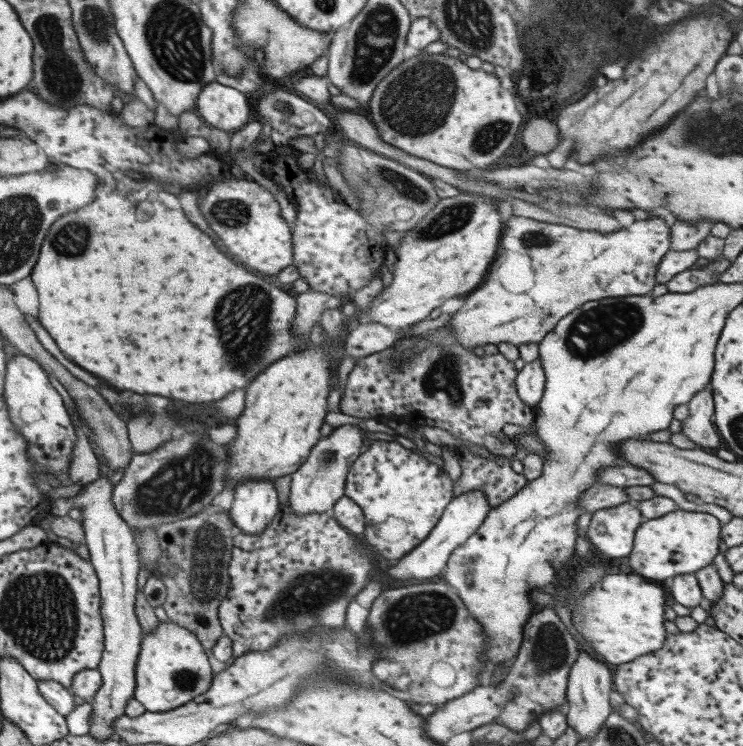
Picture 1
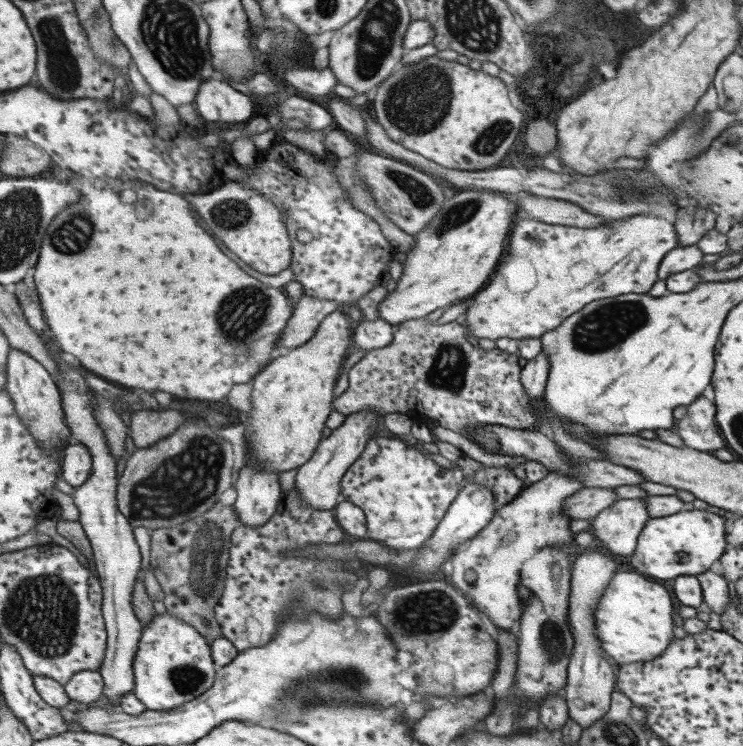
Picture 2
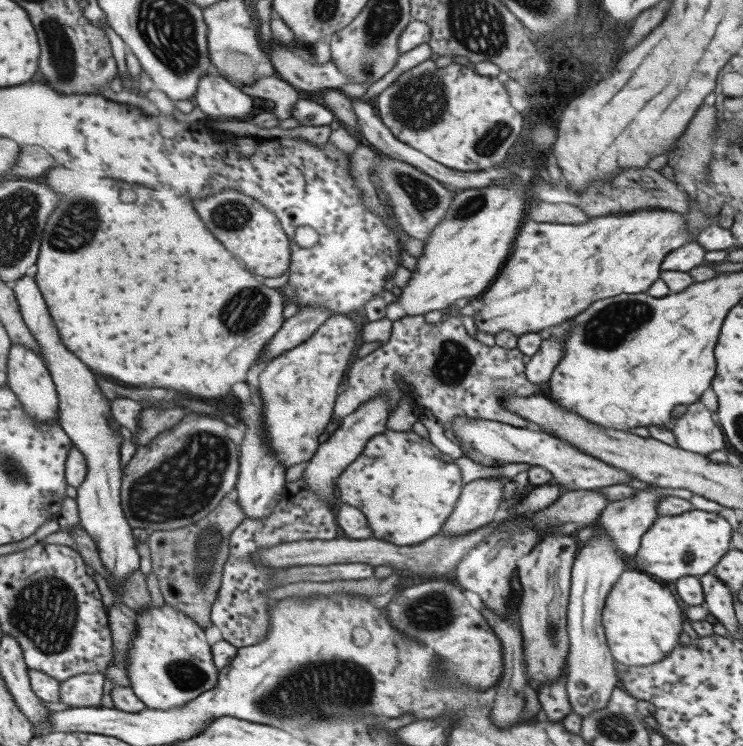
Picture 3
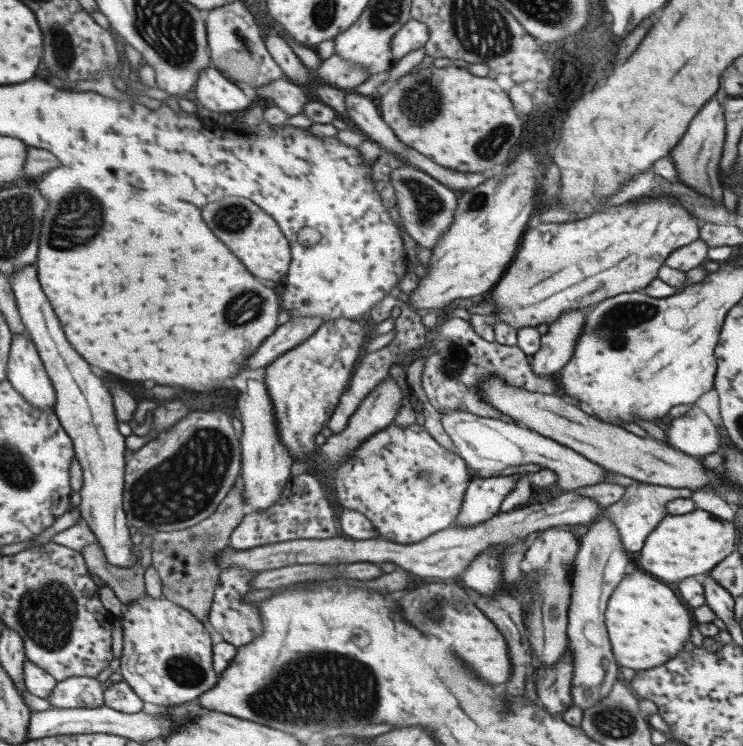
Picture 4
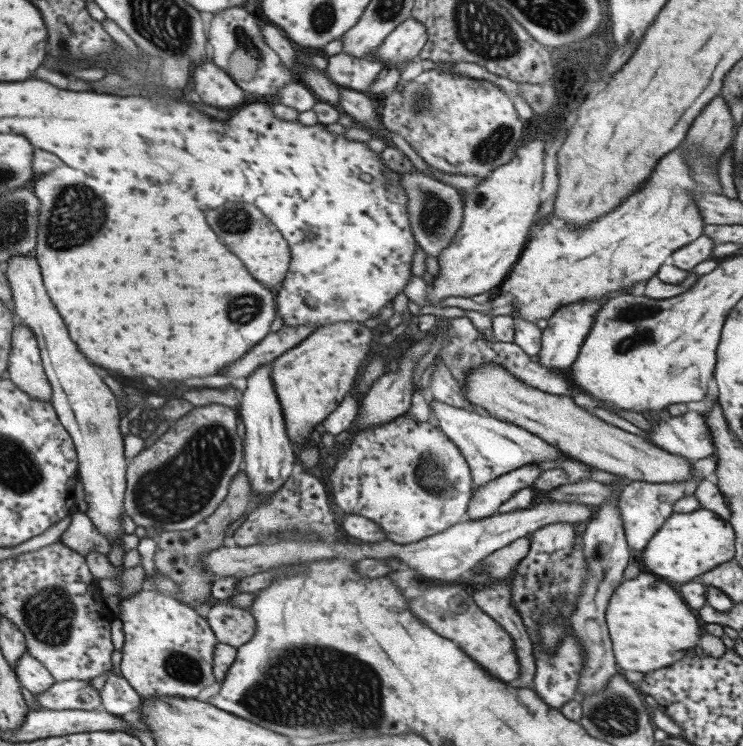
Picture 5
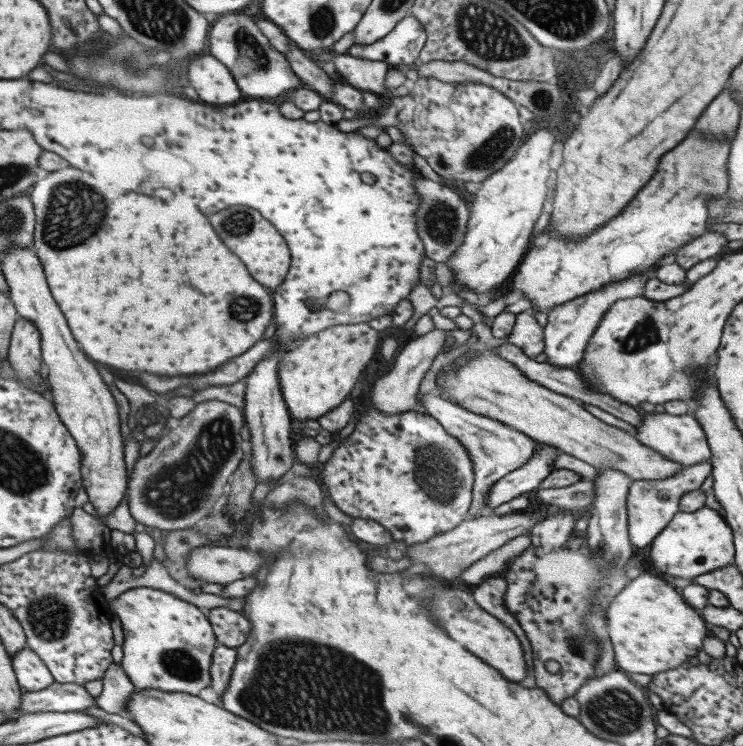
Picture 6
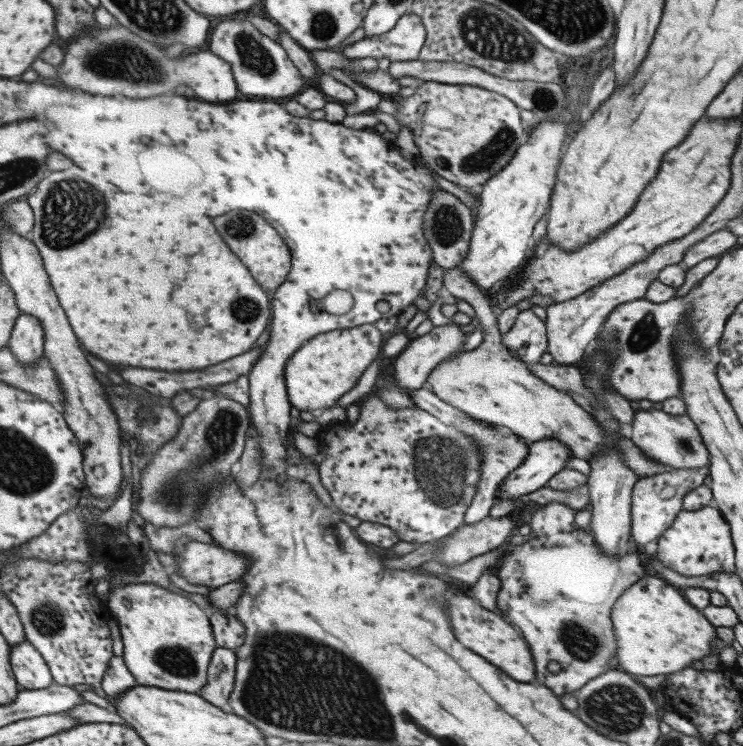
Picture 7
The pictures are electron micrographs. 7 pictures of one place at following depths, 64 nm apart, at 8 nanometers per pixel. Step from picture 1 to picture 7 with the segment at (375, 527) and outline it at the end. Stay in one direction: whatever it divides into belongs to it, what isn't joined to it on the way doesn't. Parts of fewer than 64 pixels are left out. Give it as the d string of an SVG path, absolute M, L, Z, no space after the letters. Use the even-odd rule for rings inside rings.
M371 396L360 407L360 412L355 423L350 425L347 421L335 426L323 426L316 434L315 439L320 444L320 451L324 453L324 459L316 466L320 482L327 489L335 508L343 514L358 518L360 521L375 522L388 526L397 538L403 542L417 543L421 545L425 542L432 542L446 537L453 532L463 522L465 510L469 507L469 502L475 495L477 481L479 481L479 465L481 465L481 456L479 456L478 447L463 432L451 428L442 422L439 422L435 416L416 408L415 406L403 409L389 409L384 406L382 400Z

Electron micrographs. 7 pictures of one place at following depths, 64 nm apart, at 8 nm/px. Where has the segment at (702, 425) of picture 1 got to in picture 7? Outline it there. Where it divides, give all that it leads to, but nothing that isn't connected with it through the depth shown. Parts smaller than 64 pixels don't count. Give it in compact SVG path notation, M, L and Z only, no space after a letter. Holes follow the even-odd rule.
M635 408L630 440L647 458L673 469L691 469L707 465L708 453L695 424L686 416L671 416L662 410Z

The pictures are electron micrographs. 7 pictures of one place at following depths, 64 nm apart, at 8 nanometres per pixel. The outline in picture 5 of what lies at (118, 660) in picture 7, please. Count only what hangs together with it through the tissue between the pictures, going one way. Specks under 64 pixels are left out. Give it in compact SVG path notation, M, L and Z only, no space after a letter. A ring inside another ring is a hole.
M109 671L103 687L99 690L100 707L114 715L136 715L142 699L123 676Z

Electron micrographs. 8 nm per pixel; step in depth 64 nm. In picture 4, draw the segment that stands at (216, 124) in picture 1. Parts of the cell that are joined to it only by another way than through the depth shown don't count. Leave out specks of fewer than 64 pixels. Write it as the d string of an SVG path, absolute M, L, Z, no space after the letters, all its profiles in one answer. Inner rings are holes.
M211 64L199 71L194 83L195 103L212 114L227 112L243 113L253 104L246 88L238 87Z

